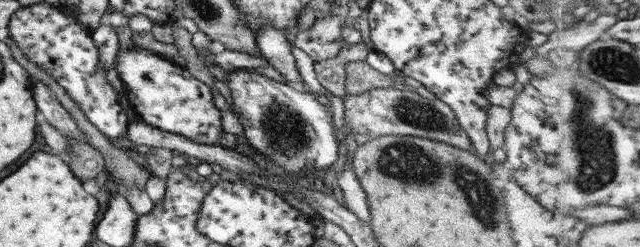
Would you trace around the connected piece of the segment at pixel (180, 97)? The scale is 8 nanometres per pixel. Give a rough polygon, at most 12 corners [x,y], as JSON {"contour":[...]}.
{"contour":[[118,45],[129,108],[198,144],[223,132],[209,88],[186,68]]}

